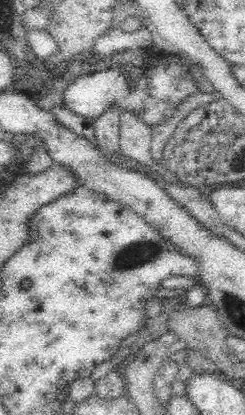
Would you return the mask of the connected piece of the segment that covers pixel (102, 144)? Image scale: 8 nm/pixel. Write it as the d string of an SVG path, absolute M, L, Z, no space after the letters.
M110 107L102 116L94 119L94 146L111 164L126 169L120 153L120 117L120 111L116 107Z

